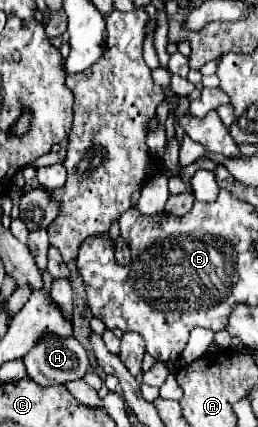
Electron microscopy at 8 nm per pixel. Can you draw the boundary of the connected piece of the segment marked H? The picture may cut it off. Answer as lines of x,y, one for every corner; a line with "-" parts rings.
47,333
23,357
23,363
29,379
47,387
83,379
89,367
89,355
73,335
59,337

